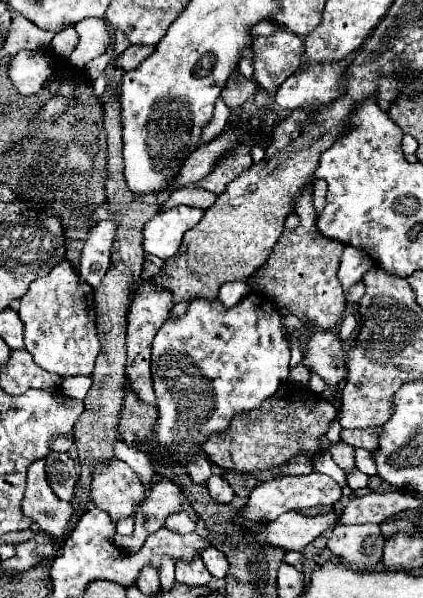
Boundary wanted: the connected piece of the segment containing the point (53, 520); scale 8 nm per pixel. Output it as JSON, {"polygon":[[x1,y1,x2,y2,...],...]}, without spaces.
{"polygon":[[44,459,28,467,22,511,40,527,40,531,50,533,52,537,66,535,74,509,72,503,60,501,50,489,44,473]]}

